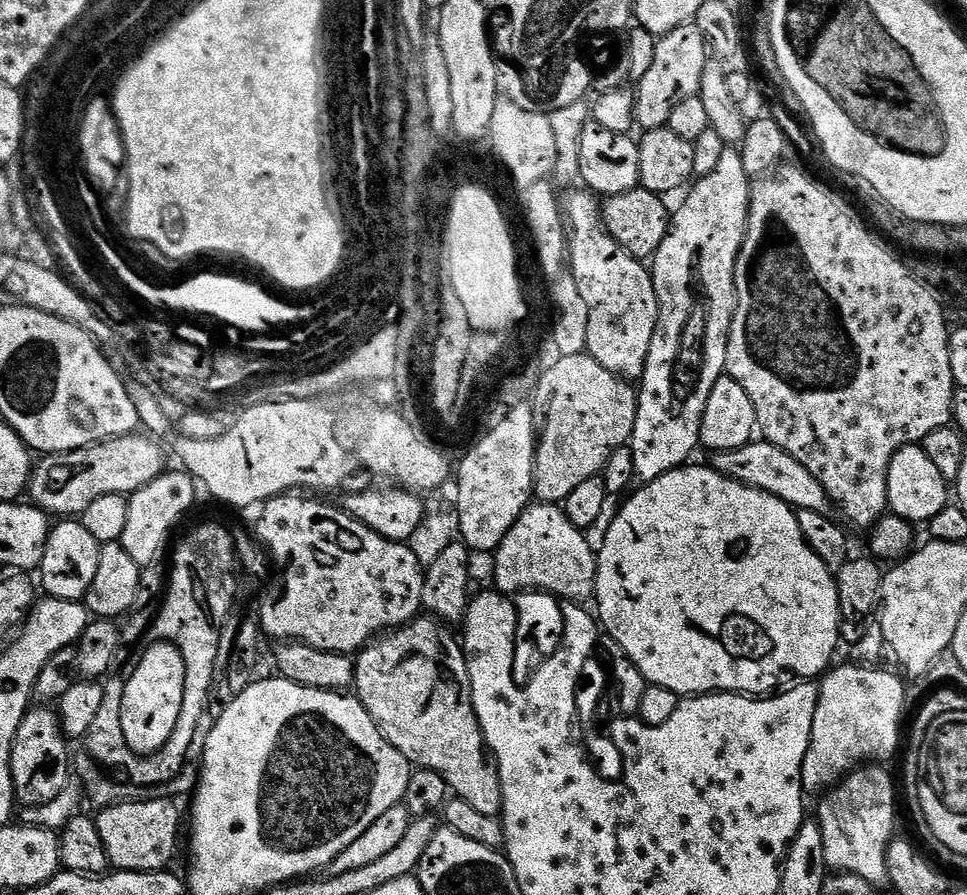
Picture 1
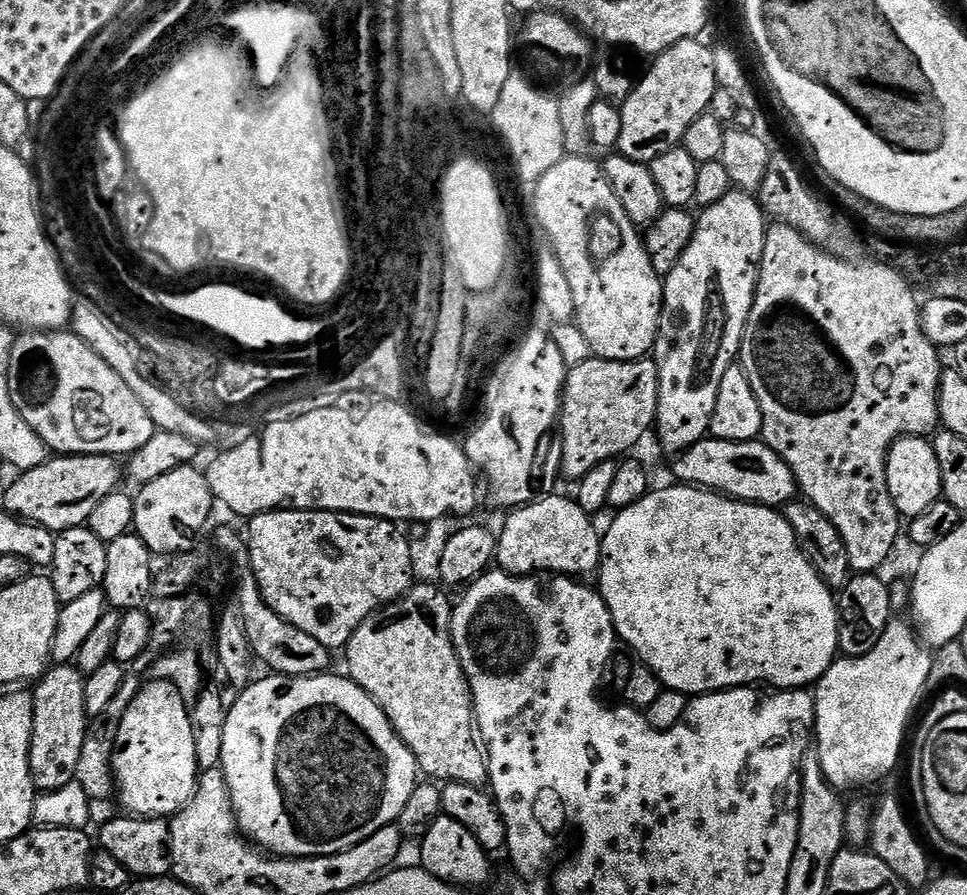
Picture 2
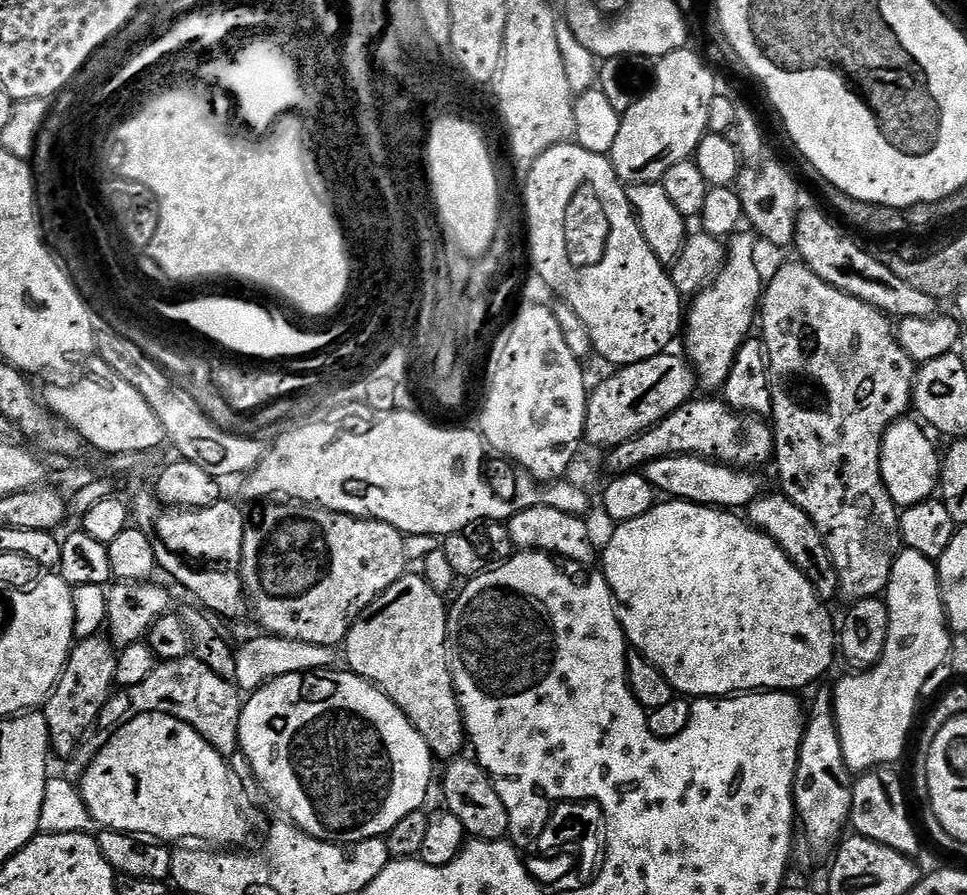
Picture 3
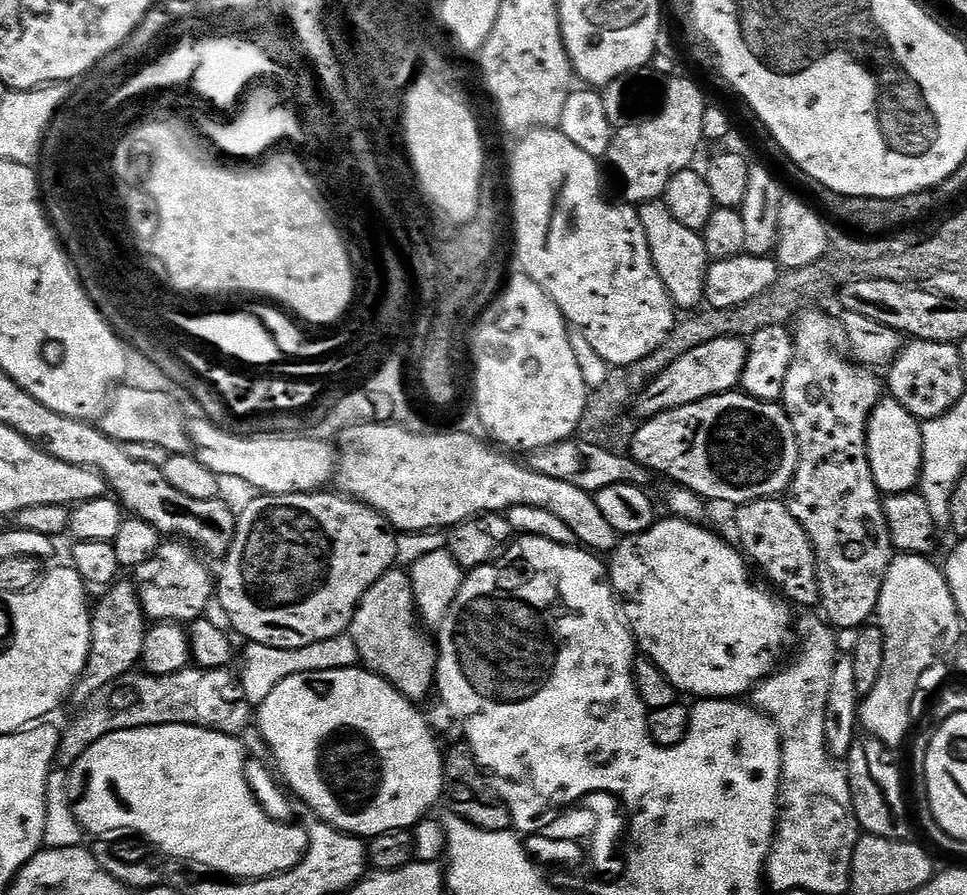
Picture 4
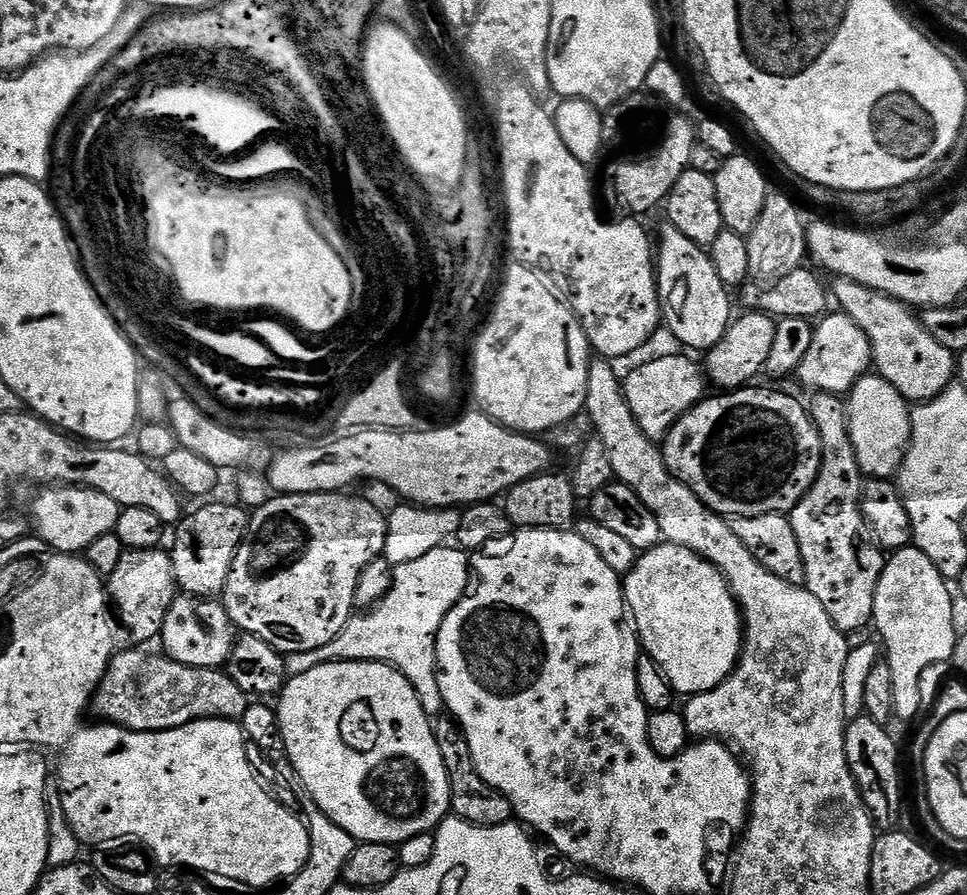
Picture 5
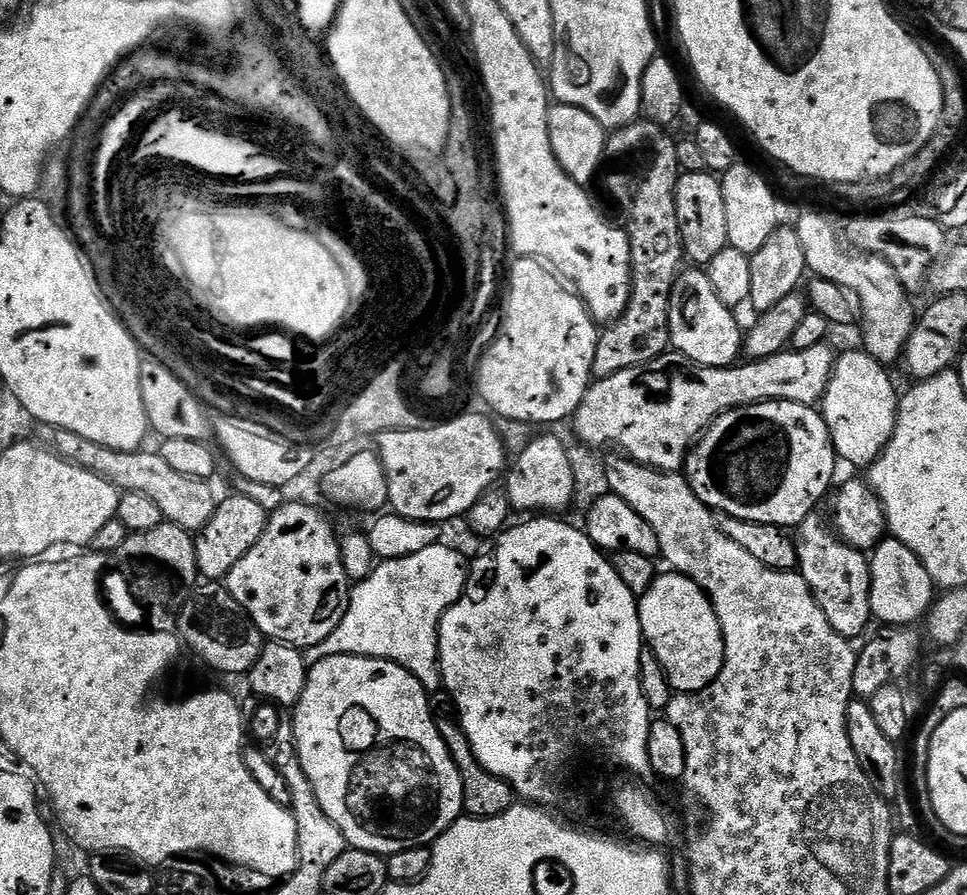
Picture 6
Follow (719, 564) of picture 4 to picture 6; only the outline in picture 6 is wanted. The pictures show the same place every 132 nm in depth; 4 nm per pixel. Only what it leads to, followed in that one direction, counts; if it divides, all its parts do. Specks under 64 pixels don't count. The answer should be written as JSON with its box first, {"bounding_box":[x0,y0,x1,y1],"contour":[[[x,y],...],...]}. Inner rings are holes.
{"bounding_box":[639,570,724,694],"contour":[[[671,570],[657,575],[656,580],[646,590],[644,596],[639,597],[640,629],[644,635],[645,645],[658,658],[662,670],[668,676],[668,683],[680,694],[701,692],[710,682],[718,678],[724,665],[724,639],[718,622],[718,614],[714,614],[714,606],[705,594],[689,576]]]}

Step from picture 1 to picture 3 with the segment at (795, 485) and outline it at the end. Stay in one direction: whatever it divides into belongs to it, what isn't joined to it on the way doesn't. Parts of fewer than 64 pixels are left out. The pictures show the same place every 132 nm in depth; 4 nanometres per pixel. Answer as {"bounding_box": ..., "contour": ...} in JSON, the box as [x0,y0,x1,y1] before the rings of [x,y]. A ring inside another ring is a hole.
{"bounding_box":[642,456,762,510],"contour":[[[663,456],[645,464],[642,474],[657,493],[673,500],[689,500],[704,504],[707,508],[744,510],[762,494],[760,480],[755,471],[733,468],[730,464],[718,464],[703,456]],[[665,492],[665,493],[664,493]]]}

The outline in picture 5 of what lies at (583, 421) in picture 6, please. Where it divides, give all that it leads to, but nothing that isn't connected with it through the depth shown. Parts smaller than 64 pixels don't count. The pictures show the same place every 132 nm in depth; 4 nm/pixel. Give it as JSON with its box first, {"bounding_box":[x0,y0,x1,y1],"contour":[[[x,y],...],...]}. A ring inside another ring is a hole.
{"bounding_box":[623,310,873,442],"contour":[[[832,310],[815,325],[810,350],[806,350],[806,358],[802,358],[794,376],[806,387],[813,388],[813,393],[843,397],[861,378],[869,375],[873,364],[872,340],[866,336],[862,326],[845,312]],[[660,356],[640,364],[627,377],[623,377],[624,397],[638,422],[638,426],[651,440],[660,442],[668,431],[695,404],[705,399],[706,376],[688,356]]]}

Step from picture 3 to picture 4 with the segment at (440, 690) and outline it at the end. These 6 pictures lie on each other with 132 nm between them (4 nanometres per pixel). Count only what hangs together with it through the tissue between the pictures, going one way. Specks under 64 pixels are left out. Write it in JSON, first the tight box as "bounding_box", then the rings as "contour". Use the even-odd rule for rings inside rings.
{"bounding_box":[350,566,438,702],"contour":[[[394,566],[360,599],[352,615],[350,635],[358,646],[360,664],[398,689],[407,700],[421,702],[433,695],[436,687],[438,648],[423,632],[416,611],[416,594],[412,591],[411,575],[403,567]]]}

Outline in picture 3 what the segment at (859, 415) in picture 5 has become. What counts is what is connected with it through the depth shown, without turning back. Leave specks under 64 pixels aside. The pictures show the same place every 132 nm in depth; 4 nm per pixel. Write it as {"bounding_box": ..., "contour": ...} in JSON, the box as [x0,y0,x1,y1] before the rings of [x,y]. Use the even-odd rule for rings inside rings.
{"bounding_box":[880,418,942,510],"contour":[[[912,418],[896,420],[886,430],[880,451],[880,469],[886,490],[890,494],[890,498],[896,503],[897,509],[903,510],[923,500],[931,500],[937,491],[940,482],[942,456],[939,451],[936,453],[931,438],[933,439]]]}

